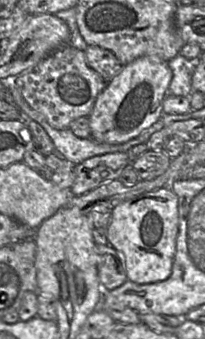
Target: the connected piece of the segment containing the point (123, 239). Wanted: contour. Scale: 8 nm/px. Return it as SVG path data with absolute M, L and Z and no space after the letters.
M159 188L113 207L107 229L108 244L119 254L129 281L149 284L166 280L172 272L179 232L178 196L171 188Z

